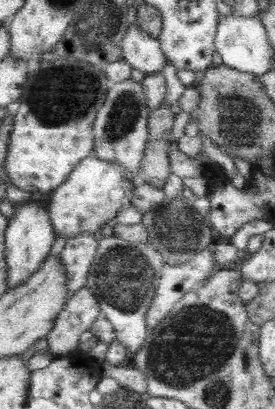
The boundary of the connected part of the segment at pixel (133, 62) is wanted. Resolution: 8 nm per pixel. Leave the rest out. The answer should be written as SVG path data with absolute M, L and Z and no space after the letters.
M135 21L123 39L125 61L144 75L157 75L168 66L168 57L158 40L141 31Z

